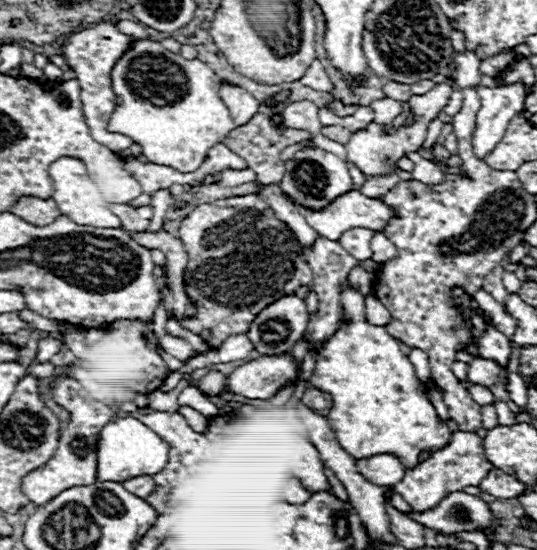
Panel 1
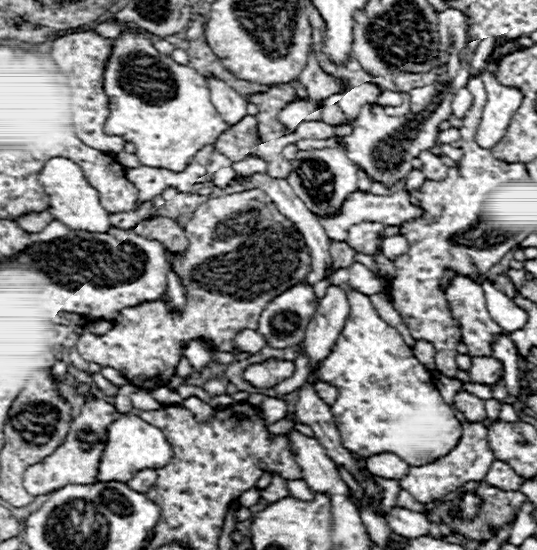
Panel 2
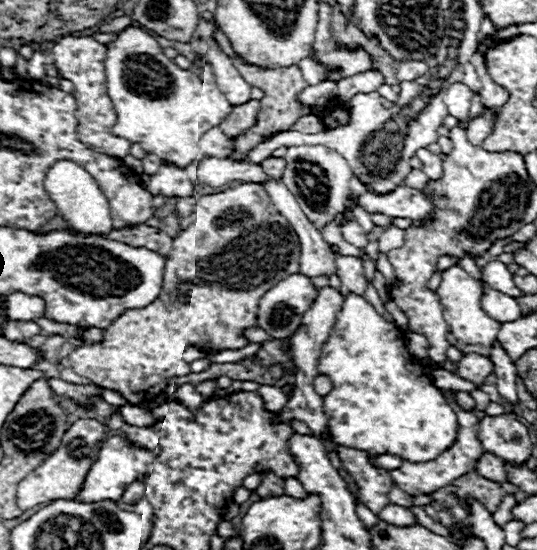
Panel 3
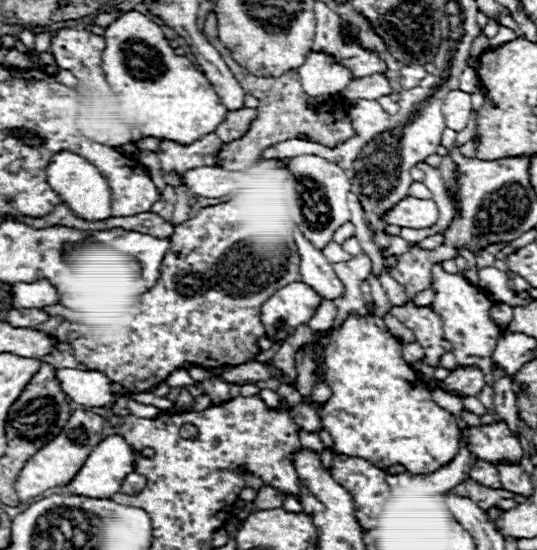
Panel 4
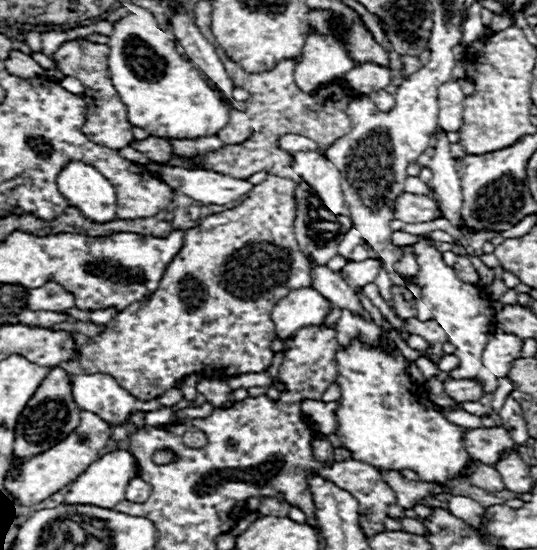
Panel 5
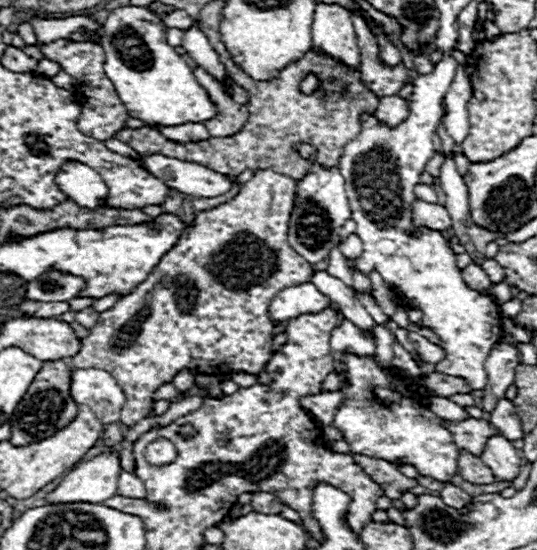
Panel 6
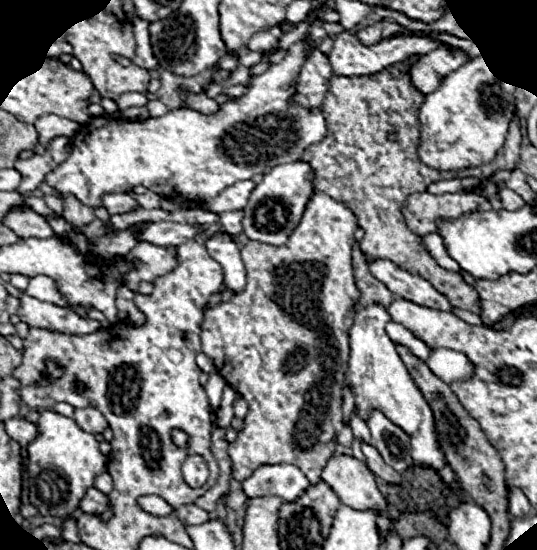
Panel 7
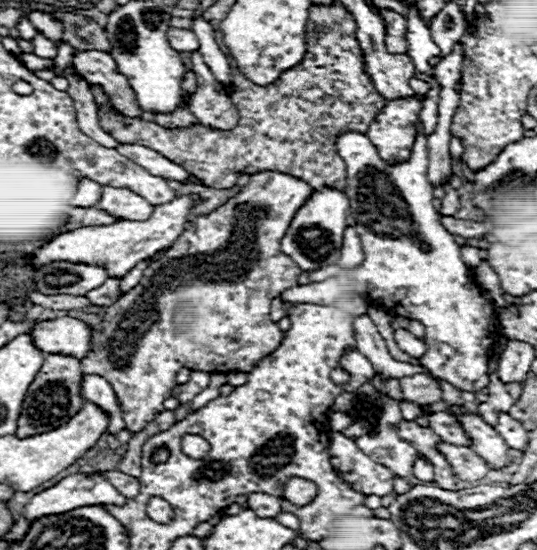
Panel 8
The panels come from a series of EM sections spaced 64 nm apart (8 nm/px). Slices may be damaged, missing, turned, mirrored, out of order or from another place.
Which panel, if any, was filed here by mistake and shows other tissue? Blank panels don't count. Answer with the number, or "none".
none

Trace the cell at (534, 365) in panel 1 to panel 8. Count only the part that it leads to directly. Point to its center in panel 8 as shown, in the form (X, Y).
(533, 410)

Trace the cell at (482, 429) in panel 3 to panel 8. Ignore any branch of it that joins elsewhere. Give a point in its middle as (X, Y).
(446, 427)

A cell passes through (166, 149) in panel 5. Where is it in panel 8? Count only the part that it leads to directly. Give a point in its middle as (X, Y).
(292, 127)

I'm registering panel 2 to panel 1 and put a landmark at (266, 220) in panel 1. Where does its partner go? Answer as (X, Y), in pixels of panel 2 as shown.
(273, 215)

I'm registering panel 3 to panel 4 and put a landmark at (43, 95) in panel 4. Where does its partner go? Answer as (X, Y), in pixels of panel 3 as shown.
(42, 105)

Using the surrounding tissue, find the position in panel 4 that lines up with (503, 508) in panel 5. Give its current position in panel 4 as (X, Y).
(496, 502)

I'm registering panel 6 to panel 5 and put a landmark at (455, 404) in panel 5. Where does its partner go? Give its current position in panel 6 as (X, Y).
(448, 398)

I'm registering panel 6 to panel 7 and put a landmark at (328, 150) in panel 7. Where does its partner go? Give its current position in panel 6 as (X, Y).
(329, 150)

